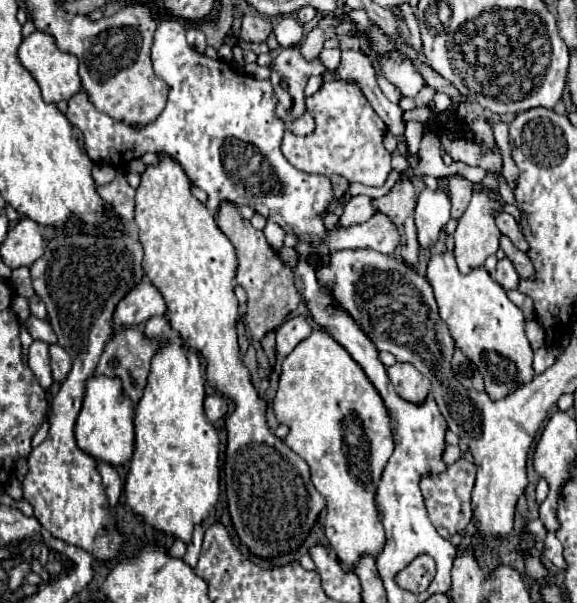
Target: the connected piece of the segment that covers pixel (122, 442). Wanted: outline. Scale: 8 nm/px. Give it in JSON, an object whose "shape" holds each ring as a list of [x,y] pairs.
{"shape":[[[90,377],[86,381],[86,393],[82,411],[76,419],[76,443],[90,457],[110,463],[122,465],[132,459],[134,451],[134,403],[126,397],[122,389],[122,381],[118,377]]]}

